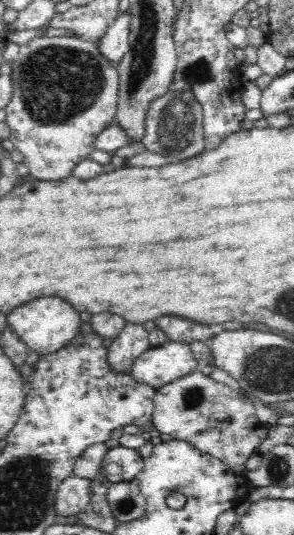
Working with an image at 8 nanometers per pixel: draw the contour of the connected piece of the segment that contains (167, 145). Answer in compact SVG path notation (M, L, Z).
M165 91L161 97L149 103L141 141L147 151L165 155L172 163L194 157L205 150L203 116L202 105L197 103L190 91Z

